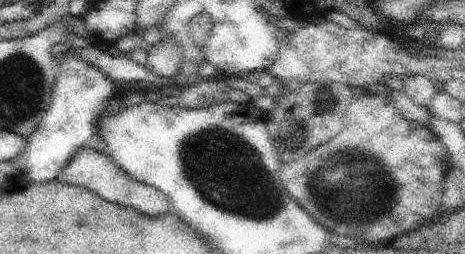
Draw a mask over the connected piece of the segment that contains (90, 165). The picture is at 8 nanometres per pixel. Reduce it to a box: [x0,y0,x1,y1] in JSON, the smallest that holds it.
[57,145,172,218]

